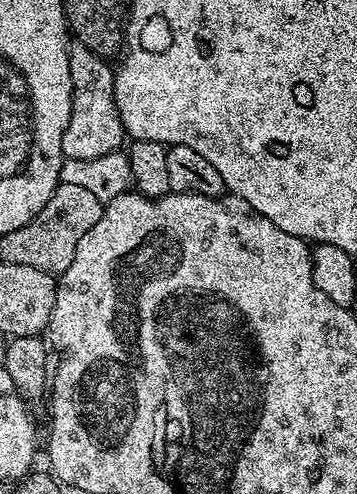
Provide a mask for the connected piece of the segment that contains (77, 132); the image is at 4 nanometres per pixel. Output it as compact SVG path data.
M73 42L69 46L69 65L71 66L71 118L63 134L61 155L64 159L102 158L118 151L126 143L125 127L121 124L119 110L115 106L113 93L114 69L110 61L87 50L87 46Z

